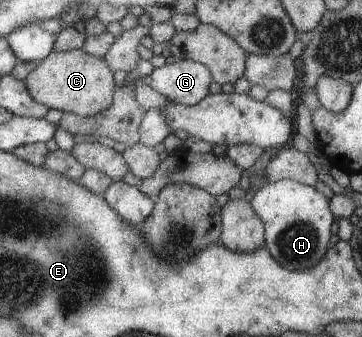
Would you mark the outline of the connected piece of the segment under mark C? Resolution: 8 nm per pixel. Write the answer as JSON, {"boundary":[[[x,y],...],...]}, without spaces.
{"boundary":[[[81,48],[66,52],[52,50],[37,62],[25,76],[24,82],[30,96],[41,105],[89,117],[110,106],[115,89],[112,74],[103,57],[98,58],[85,53]]]}

